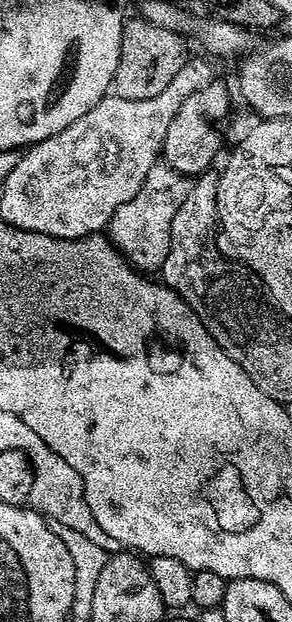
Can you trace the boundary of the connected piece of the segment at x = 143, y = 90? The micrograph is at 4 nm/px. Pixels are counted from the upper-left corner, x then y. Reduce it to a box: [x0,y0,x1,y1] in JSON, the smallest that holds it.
[112,18,188,98]

